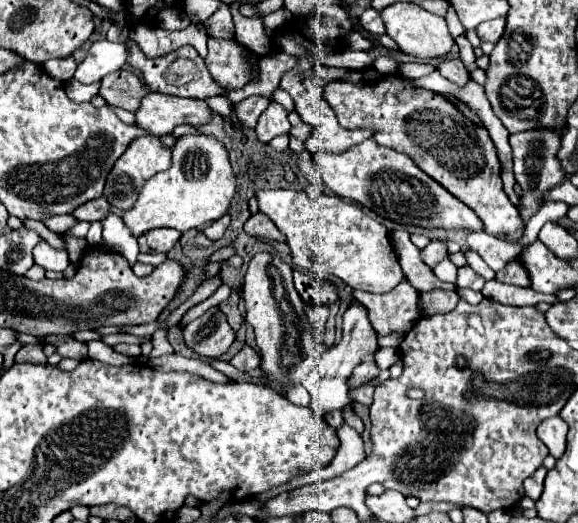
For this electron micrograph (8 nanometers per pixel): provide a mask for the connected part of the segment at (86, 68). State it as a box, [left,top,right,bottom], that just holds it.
[75,39,129,83]

